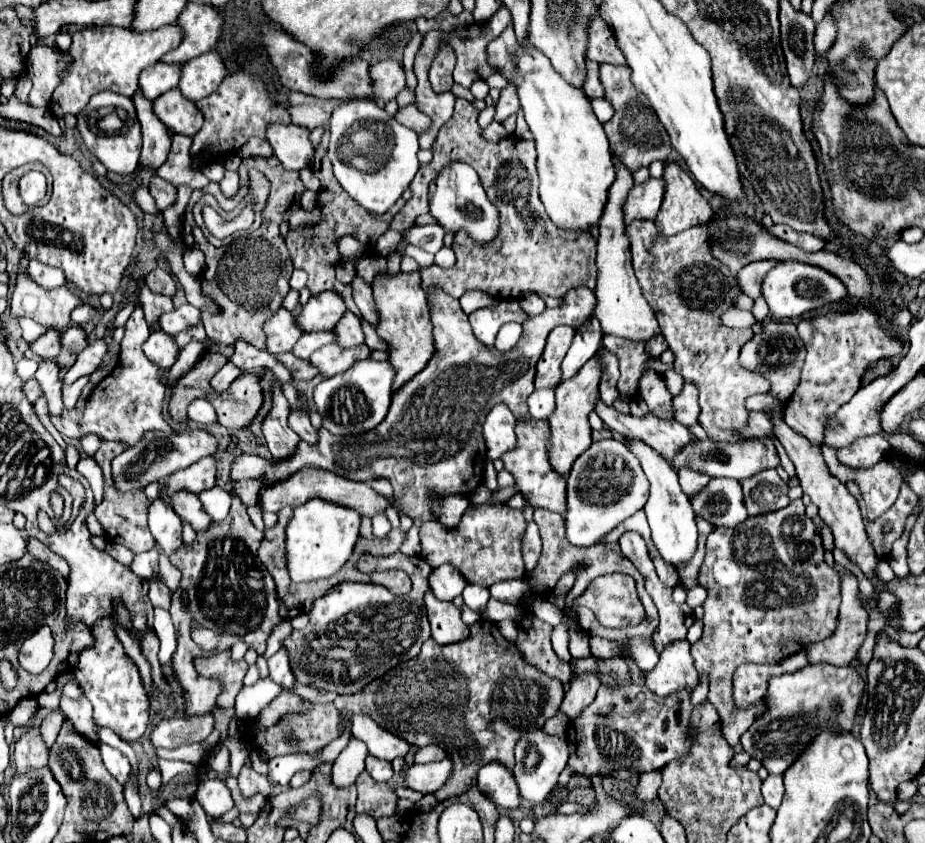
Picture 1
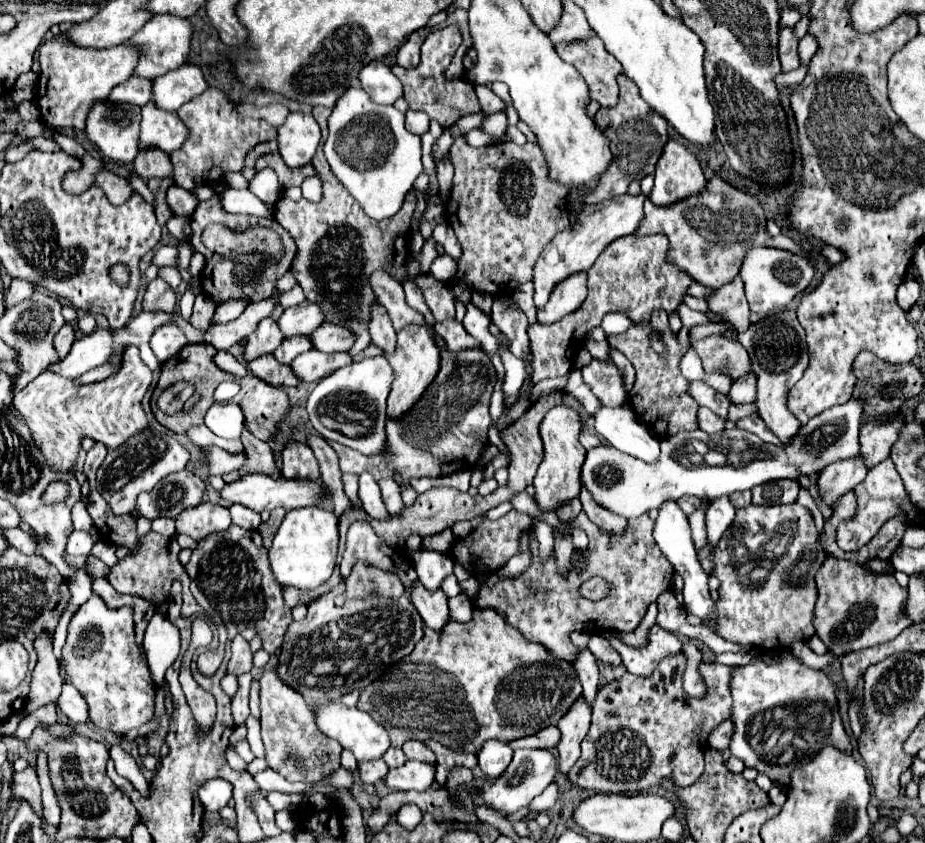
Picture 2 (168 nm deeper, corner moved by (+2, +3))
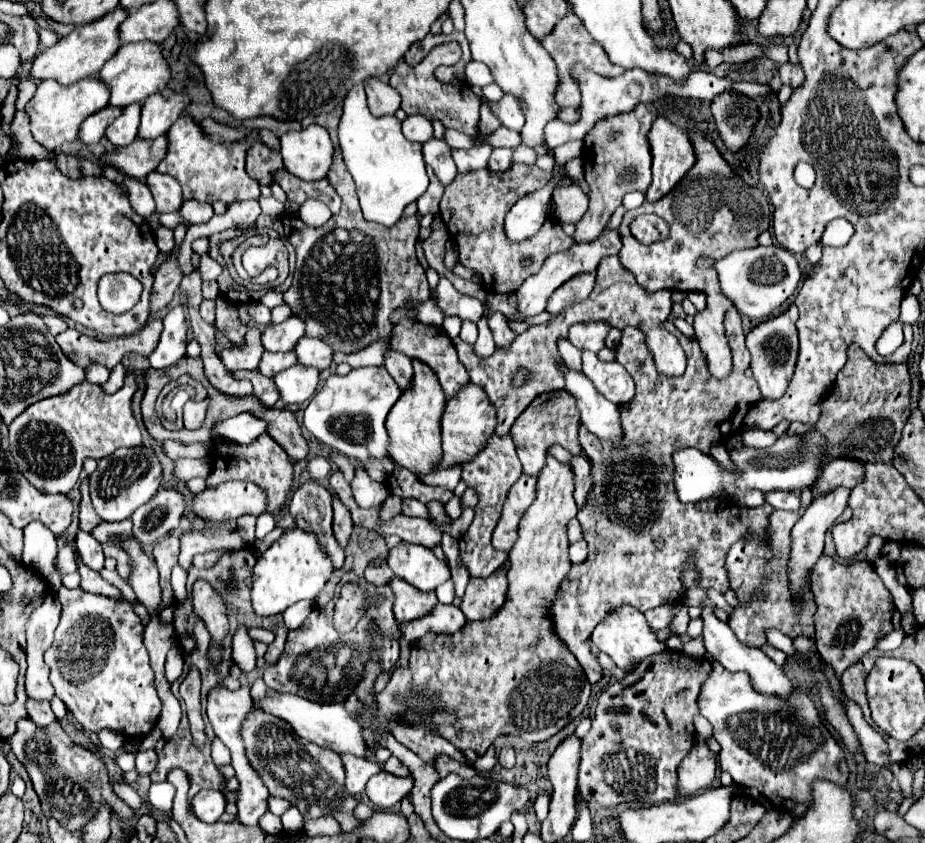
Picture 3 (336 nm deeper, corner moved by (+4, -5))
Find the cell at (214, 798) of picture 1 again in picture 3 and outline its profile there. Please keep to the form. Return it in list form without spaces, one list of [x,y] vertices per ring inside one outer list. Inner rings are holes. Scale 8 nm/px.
[[[200,790],[194,798],[192,798],[192,812],[198,820],[212,824],[218,822],[218,818],[222,816],[226,806],[226,800],[222,796],[222,792],[218,790]]]

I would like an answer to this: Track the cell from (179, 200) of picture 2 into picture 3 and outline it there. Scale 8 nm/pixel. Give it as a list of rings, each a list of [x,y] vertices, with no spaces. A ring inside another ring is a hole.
[[[186,200],[180,208],[180,216],[190,224],[202,224],[214,216],[214,210],[210,204],[202,204],[198,200]]]

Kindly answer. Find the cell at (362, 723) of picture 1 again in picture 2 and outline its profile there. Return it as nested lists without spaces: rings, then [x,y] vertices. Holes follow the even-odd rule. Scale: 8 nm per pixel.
[[[328,702],[328,704],[322,704],[322,706],[314,706],[314,712],[316,712],[316,724],[318,728],[338,740],[344,748],[352,750],[352,754],[356,756],[358,762],[364,762],[364,760],[378,760],[382,758],[382,754],[390,748],[390,740],[386,738],[386,730],[376,724],[372,720],[372,716],[364,710],[358,710],[358,708],[348,708],[340,702]]]

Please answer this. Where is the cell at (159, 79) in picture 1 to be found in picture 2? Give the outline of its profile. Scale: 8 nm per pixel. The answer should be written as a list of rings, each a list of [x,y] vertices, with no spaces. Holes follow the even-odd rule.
[[[130,76],[126,82],[116,86],[108,98],[114,102],[132,102],[144,106],[146,102],[150,102],[152,88],[154,88],[154,80],[142,76]]]

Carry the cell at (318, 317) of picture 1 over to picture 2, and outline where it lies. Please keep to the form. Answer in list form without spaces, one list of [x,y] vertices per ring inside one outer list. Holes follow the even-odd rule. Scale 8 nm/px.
[[[304,300],[298,306],[286,308],[284,314],[278,320],[278,326],[282,328],[282,334],[286,338],[296,336],[296,334],[312,334],[320,324],[324,322],[322,308],[310,300]]]

